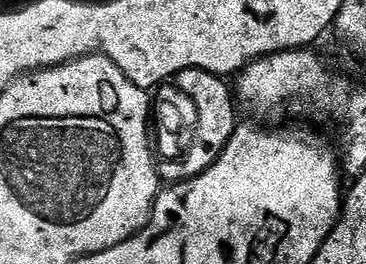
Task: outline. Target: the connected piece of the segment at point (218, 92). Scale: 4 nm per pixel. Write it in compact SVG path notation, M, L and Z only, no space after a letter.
M186 68L176 74L174 83L192 99L192 103L197 109L197 125L194 127L194 132L192 132L184 151L184 159L186 157L185 174L196 176L202 171L208 170L225 149L230 135L233 134L238 124L238 118L236 118L238 107L229 82L214 73L206 72L205 69Z

